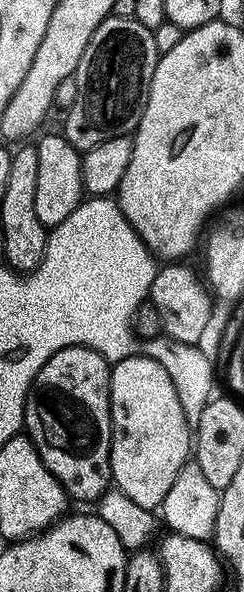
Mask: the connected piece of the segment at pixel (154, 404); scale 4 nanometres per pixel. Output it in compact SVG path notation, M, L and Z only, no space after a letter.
M142 354L126 356L123 360L114 361L111 369L111 479L114 487L120 488L125 494L129 494L129 498L133 498L133 502L137 502L137 506L145 506L152 510L158 509L169 492L169 488L173 486L178 472L183 464L189 460L192 452L193 428L185 418L185 410L181 410L181 398L177 398L177 390L164 368L157 361L150 360L148 356Z

